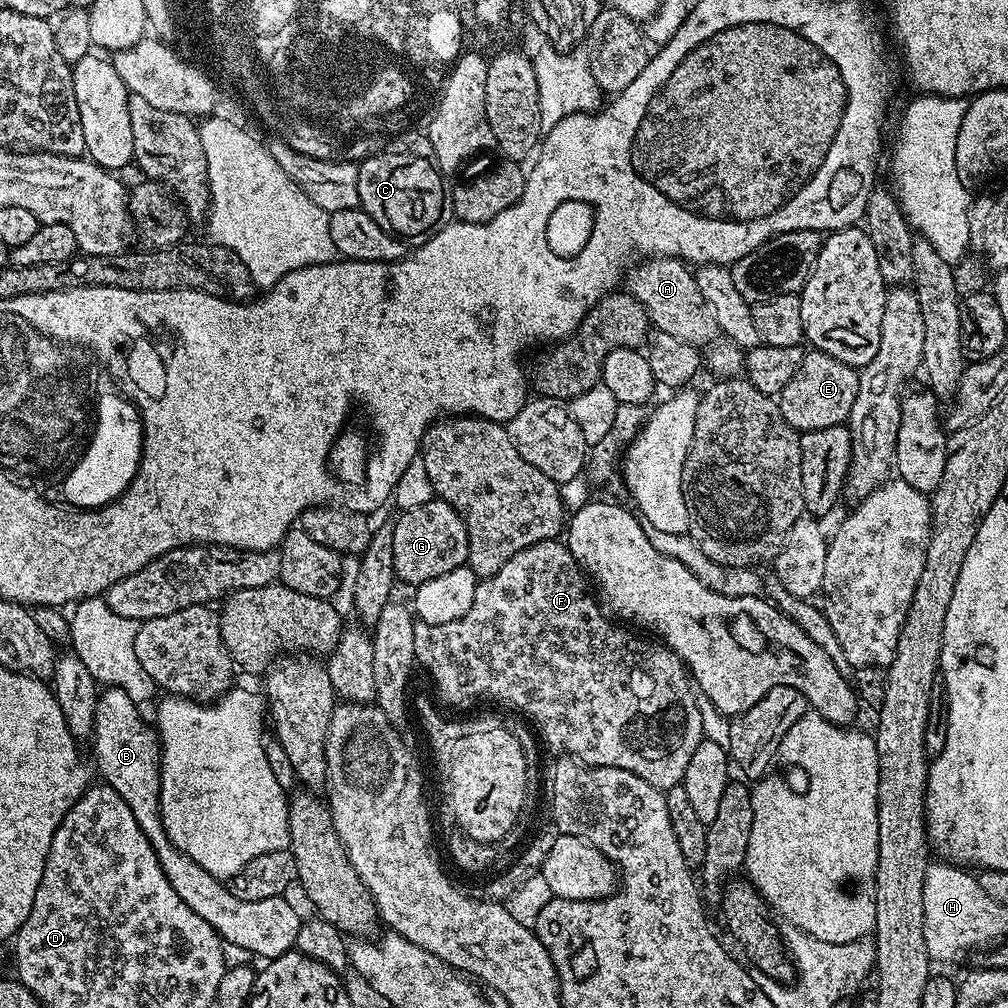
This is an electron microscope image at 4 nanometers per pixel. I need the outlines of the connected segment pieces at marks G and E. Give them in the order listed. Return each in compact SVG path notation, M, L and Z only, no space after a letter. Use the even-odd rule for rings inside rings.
M434 498L426 502L426 506L414 506L414 510L406 510L397 515L392 524L394 538L394 570L397 581L402 585L419 586L430 582L430 578L439 578L442 574L450 574L450 570L458 570L468 563L468 535L464 519L444 500Z
M815 350L805 351L802 366L798 366L794 378L786 382L780 392L778 403L786 422L797 432L822 430L822 426L838 426L847 421L850 410L854 410L854 398L858 398L860 372L830 354Z

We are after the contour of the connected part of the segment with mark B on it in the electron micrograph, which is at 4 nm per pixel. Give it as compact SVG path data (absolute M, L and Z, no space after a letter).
M105 687L102 695L96 702L96 726L94 729L94 741L96 740L96 764L100 767L100 772L107 783L113 785L117 794L128 802L130 810L138 818L146 838L154 846L158 854L158 862L164 865L164 873L174 886L174 894L202 918L202 922L210 922L210 926L219 934L221 941L233 944L236 948L241 948L244 952L253 952L256 956L264 956L265 961L270 961L276 956L281 956L293 951L296 947L298 930L302 923L302 916L296 913L294 905L284 896L274 898L262 898L262 902L242 902L230 894L227 883L202 870L198 862L194 862L186 854L182 854L170 842L170 838L164 829L164 823L160 817L160 785L158 777L160 775L160 737L151 723L144 724L140 717L141 709L120 688Z

